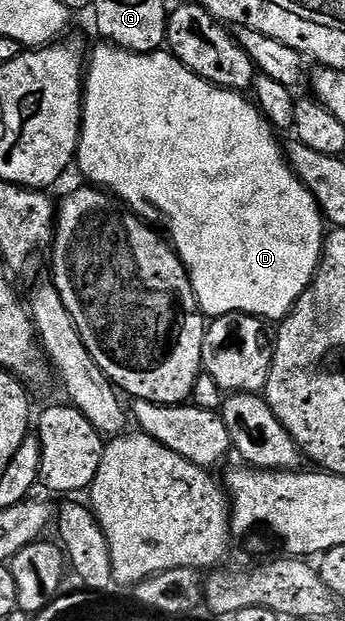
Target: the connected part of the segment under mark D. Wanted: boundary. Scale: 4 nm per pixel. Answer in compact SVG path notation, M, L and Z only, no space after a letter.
M99 43L91 53L91 61L85 65L83 83L83 129L79 133L77 169L88 177L92 186L98 187L123 202L132 213L152 227L158 227L169 238L175 254L187 269L199 307L208 318L224 317L230 313L248 313L264 322L282 322L291 308L311 286L319 261L323 258L325 240L325 218L317 199L305 187L305 183L291 170L284 146L279 146L276 130L254 104L246 101L242 92L223 89L201 80L189 67L185 67L170 52L130 53L128 49L117 49L110 43Z

